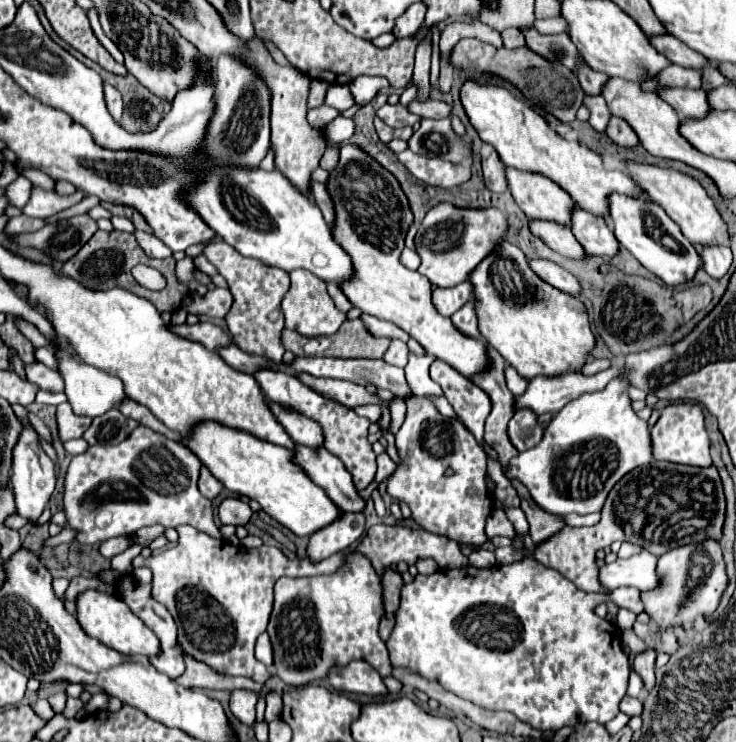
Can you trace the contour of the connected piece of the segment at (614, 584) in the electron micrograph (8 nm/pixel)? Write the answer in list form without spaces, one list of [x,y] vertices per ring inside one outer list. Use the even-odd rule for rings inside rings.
[[[642,551],[630,559],[618,559],[600,569],[600,581],[610,589],[636,587],[640,591],[652,591],[660,583],[656,561],[658,557],[648,551]]]

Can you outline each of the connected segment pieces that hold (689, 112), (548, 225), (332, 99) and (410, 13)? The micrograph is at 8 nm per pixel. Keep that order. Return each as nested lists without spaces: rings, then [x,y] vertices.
[[[656,89],[656,95],[662,97],[680,117],[702,119],[710,107],[706,103],[706,93],[702,89]]]
[[[530,221],[530,231],[538,239],[542,239],[550,249],[554,249],[564,257],[572,257],[572,259],[584,257],[584,249],[578,245],[576,237],[566,225],[554,221]]]
[[[328,85],[324,103],[330,105],[330,107],[336,107],[336,109],[344,111],[344,109],[350,109],[354,105],[354,97],[352,97],[348,85]]]
[[[414,3],[402,17],[396,19],[396,27],[392,29],[396,39],[404,39],[404,37],[412,37],[424,23],[424,15],[426,15],[426,7],[422,3]]]

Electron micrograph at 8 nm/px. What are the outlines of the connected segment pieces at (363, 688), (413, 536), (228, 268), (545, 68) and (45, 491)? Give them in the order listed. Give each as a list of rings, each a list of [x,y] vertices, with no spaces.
[[[352,661],[352,665],[346,665],[344,669],[332,669],[332,673],[328,673],[328,683],[336,691],[344,693],[364,693],[364,695],[386,693],[382,677],[376,673],[376,669],[364,665],[364,661]]]
[[[374,525],[374,527],[370,527],[366,537],[356,547],[356,551],[364,553],[372,561],[372,565],[374,565],[378,575],[386,567],[396,565],[398,561],[406,561],[408,565],[414,565],[416,559],[420,559],[420,557],[436,559],[440,569],[456,569],[456,567],[468,565],[468,557],[464,557],[462,551],[458,551],[458,543],[456,541],[452,541],[448,537],[434,535],[434,533],[426,531],[426,529],[416,529],[414,531],[414,529],[402,527],[402,525]]]
[[[216,241],[208,245],[204,249],[204,255],[226,279],[234,295],[234,305],[226,315],[226,323],[234,343],[246,353],[264,355],[274,363],[280,363],[284,355],[284,347],[280,341],[280,333],[284,329],[284,315],[280,311],[280,301],[284,299],[284,293],[288,291],[290,285],[288,273],[284,269],[264,265],[262,261],[240,257],[240,253],[236,253],[236,249],[232,249],[224,241]]]
[[[462,39],[452,51],[452,63],[454,67],[460,67],[476,77],[482,73],[492,73],[492,75],[502,77],[510,85],[518,87],[532,105],[542,107],[544,111],[558,117],[562,123],[572,123],[576,119],[576,111],[582,107],[584,91],[580,89],[578,77],[570,69],[562,67],[560,63],[550,63],[542,59],[528,47],[522,47],[522,49],[500,47],[498,49],[478,39]]]
[[[20,421],[22,431],[20,431],[20,439],[14,445],[12,451],[12,491],[16,497],[16,507],[18,507],[18,515],[30,519],[32,523],[42,515],[50,495],[54,493],[54,485],[56,485],[56,475],[54,475],[54,463],[52,459],[44,453],[38,433],[28,427],[24,421]]]

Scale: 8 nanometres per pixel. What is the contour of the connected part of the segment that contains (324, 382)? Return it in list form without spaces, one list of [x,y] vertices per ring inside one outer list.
[[[302,373],[298,377],[304,385],[308,385],[310,389],[324,393],[328,397],[334,397],[336,401],[340,401],[346,407],[356,407],[356,405],[386,405],[390,407],[390,401],[382,401],[376,393],[368,393],[366,387],[356,385],[352,381],[340,381],[340,379],[316,379],[312,375]]]

